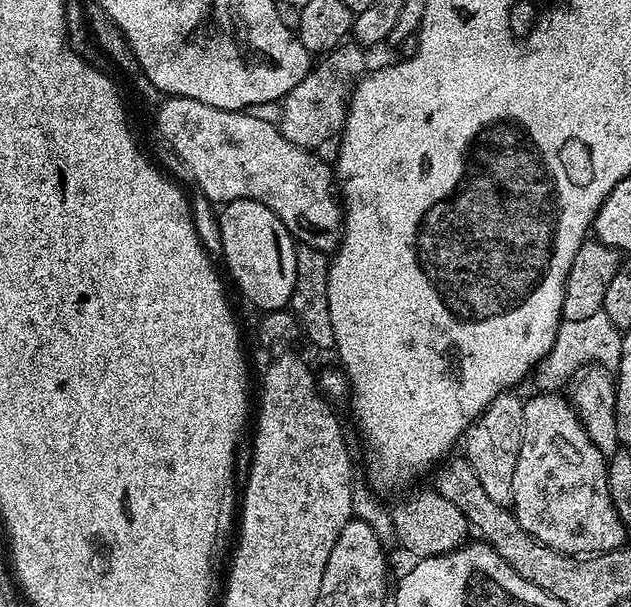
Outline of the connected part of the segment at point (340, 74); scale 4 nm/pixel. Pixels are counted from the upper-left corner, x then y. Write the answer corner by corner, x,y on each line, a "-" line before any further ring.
353,42
339,45
331,53
326,53
320,59
321,64
316,63
309,75
301,78
301,82
282,97
277,127
282,136
293,142
293,146
319,150
322,144
331,139
334,141
342,133
353,85
365,72
364,55
364,49

